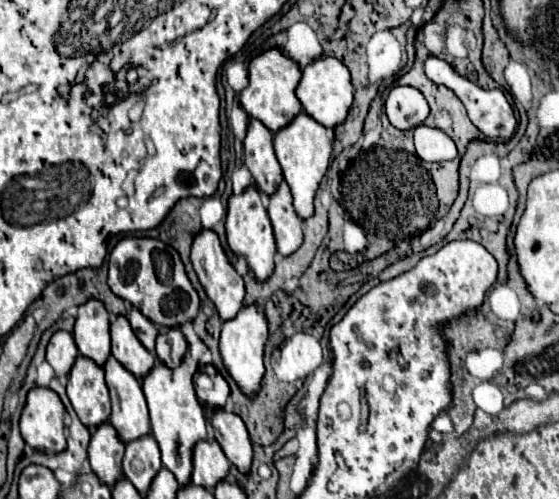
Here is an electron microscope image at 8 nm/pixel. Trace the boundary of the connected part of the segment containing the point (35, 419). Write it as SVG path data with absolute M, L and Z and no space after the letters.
M35 386L27 394L27 402L25 402L25 408L23 408L23 414L21 414L21 420L19 420L23 440L27 444L31 444L33 448L45 448L49 452L61 452L61 450L65 450L67 442L65 442L63 414L65 414L65 406L63 406L61 398L51 388Z

